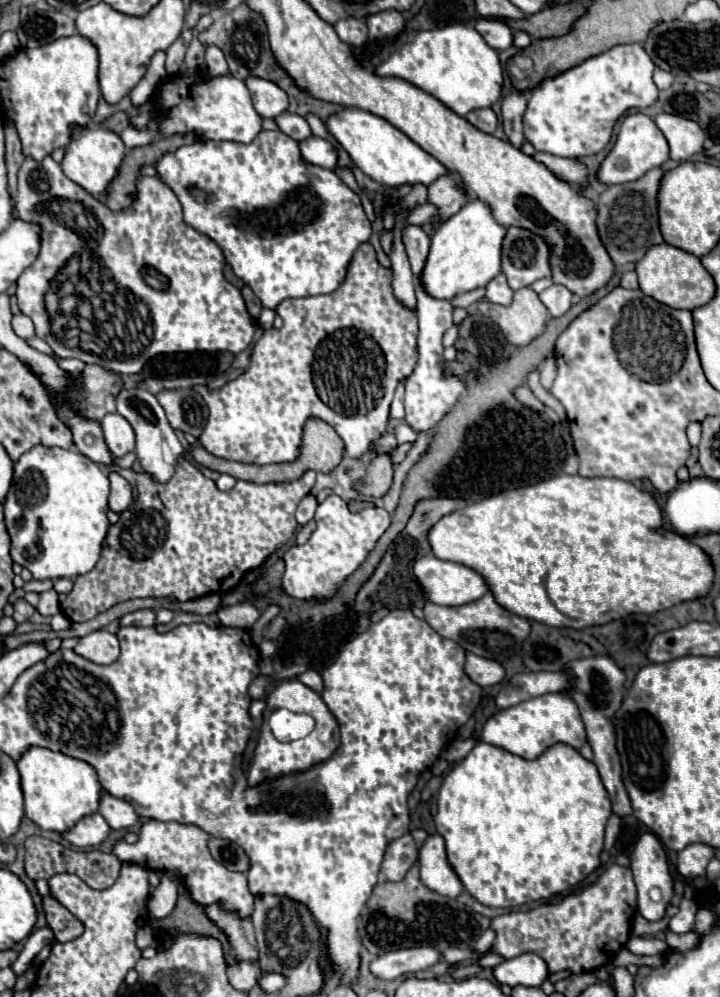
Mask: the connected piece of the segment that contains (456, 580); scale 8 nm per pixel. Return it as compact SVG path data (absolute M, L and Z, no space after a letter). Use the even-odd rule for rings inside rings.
M431 554L415 562L413 574L427 602L441 606L461 606L487 592L487 584L477 572Z

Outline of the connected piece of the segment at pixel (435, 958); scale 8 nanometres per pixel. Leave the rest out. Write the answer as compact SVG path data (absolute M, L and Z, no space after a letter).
M419 946L419 948L405 948L405 950L391 950L371 962L371 972L377 978L395 980L405 974L413 974L417 970L425 970L441 960L441 954L433 946Z

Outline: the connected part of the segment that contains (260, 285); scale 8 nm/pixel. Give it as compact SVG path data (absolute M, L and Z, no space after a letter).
M261 130L249 144L213 140L193 142L163 154L155 170L179 198L185 222L215 240L235 276L253 290L263 308L275 310L287 298L305 298L337 290L345 280L345 270L353 252L359 244L367 242L373 232L359 196L333 170L305 162L297 142L279 130Z

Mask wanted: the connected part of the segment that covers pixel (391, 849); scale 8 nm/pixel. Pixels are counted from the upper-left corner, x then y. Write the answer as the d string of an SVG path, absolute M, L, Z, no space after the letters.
M403 834L401 838L389 842L381 862L381 874L391 882L399 882L415 860L417 860L415 840L411 838L411 834Z

